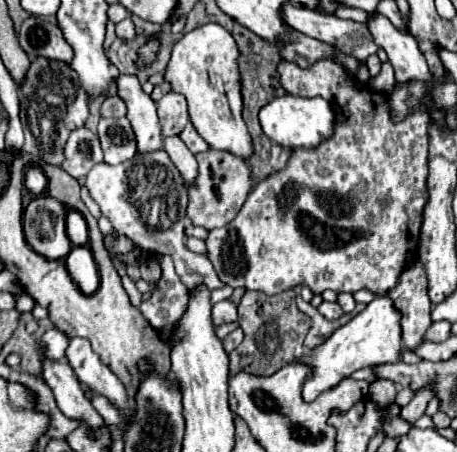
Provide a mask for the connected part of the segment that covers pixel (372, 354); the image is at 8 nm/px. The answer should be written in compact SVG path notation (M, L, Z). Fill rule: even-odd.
M375 296L363 312L353 316L345 326L337 328L323 344L315 346L309 356L297 358L297 362L311 368L311 376L303 382L301 396L305 402L313 402L321 392L337 386L343 378L351 376L355 370L367 366L379 366L385 362L397 362L401 356L401 314L393 308L393 302L387 296Z

